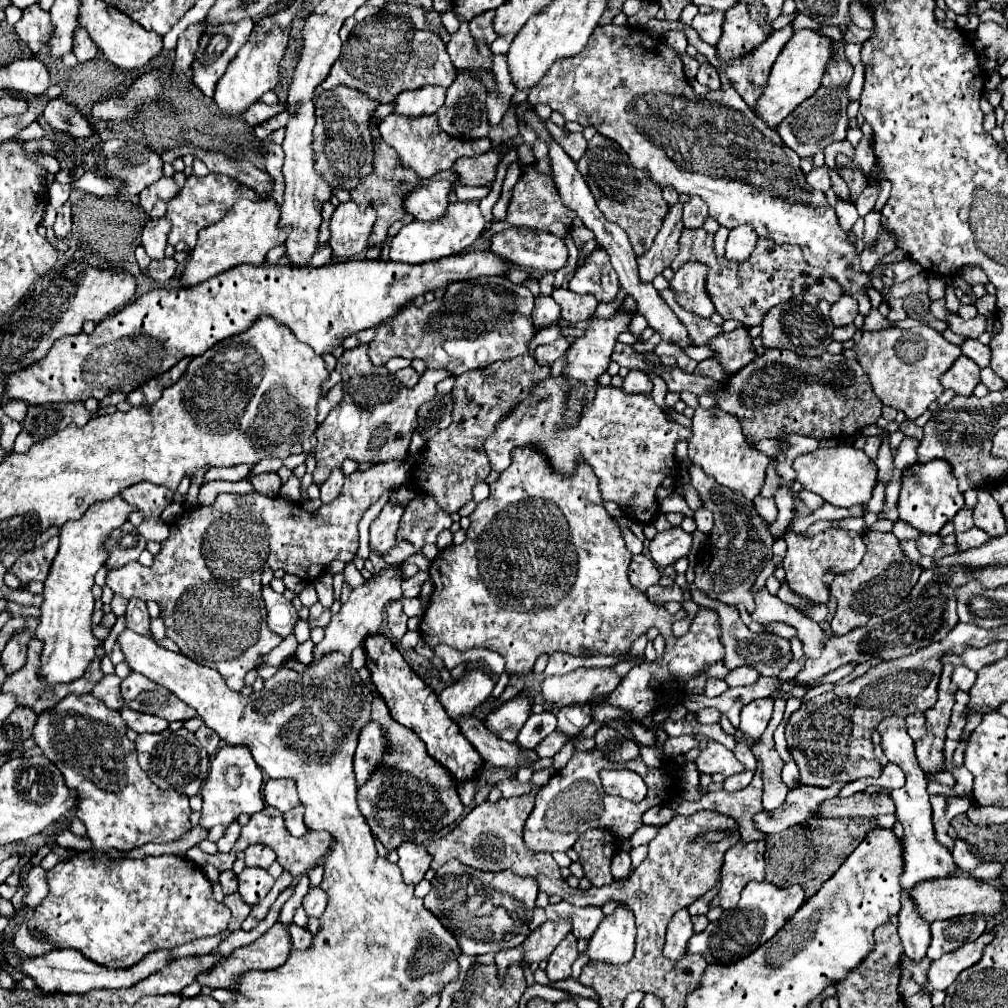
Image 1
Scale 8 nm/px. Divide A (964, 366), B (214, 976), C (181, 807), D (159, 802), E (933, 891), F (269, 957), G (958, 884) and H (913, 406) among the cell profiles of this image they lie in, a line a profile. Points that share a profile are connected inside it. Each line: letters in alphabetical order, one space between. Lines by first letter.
A
B F
C D
E G
H

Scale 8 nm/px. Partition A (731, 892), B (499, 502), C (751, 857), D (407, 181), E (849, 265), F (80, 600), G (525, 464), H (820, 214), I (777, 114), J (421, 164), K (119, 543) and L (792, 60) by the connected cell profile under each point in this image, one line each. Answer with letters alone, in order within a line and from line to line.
A C
B G
D
E H
F
I L
J
K

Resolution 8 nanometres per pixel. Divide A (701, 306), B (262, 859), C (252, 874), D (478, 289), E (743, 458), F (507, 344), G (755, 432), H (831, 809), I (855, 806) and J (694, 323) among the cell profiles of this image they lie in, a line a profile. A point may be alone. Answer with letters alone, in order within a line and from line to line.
A
B
C
D F
E
G
H I
J

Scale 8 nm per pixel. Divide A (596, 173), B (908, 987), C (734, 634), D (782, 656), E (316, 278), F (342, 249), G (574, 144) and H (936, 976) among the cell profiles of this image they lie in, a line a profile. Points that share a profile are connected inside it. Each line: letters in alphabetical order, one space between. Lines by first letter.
A
B
C D
E
F
G
H

